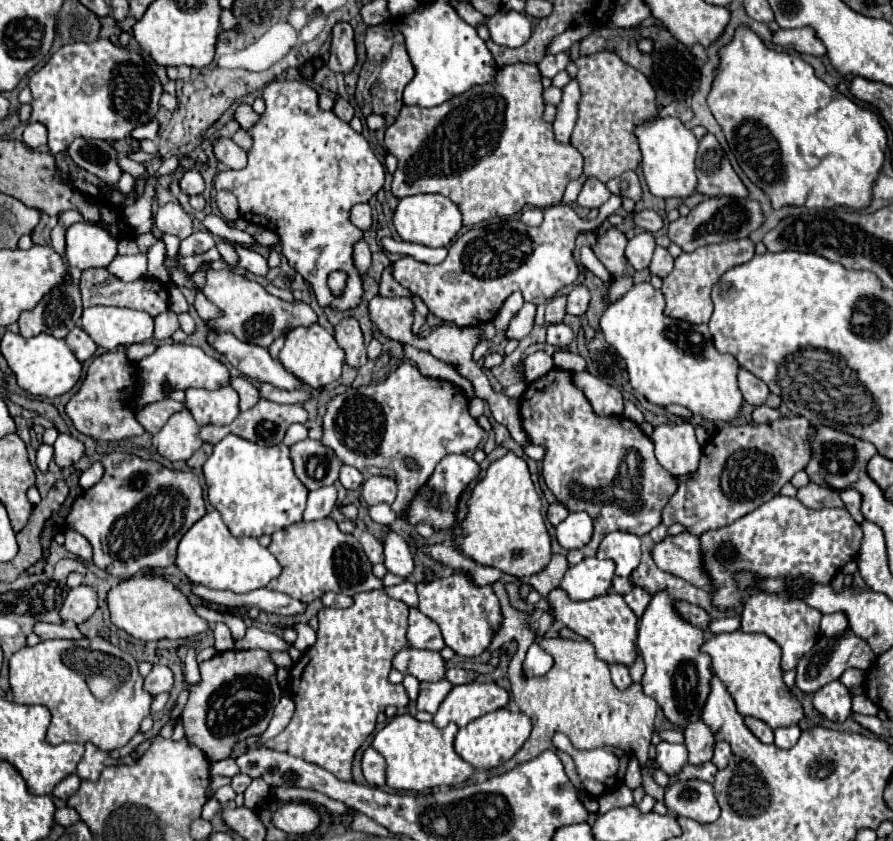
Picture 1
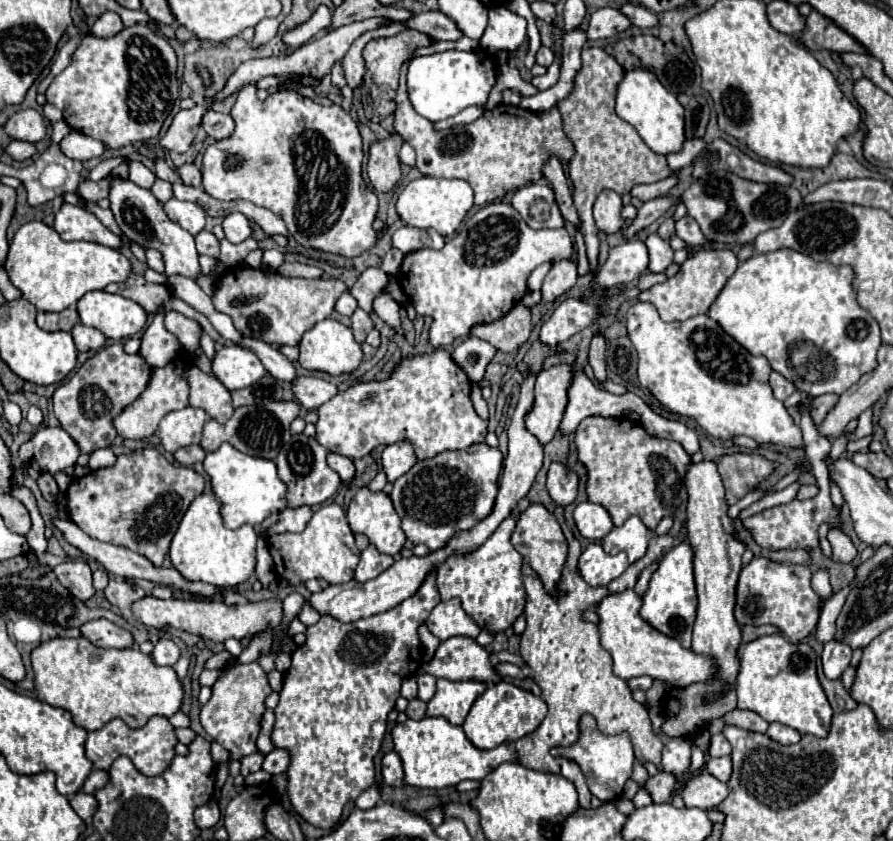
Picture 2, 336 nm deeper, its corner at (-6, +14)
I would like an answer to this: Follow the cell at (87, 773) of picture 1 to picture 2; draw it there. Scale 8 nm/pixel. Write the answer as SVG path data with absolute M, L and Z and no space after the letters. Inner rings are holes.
M164 716L150 718L148 724L142 726L142 728L138 728L138 730L128 728L124 724L124 720L116 718L116 720L110 720L104 728L88 732L88 738L86 738L86 758L94 764L94 768L108 770L110 764L118 756L128 756L134 762L134 766L144 776L158 776L158 774L162 774L170 766L172 758L176 756L174 754L174 744L176 742L178 740L174 736L174 728L170 726L170 722Z

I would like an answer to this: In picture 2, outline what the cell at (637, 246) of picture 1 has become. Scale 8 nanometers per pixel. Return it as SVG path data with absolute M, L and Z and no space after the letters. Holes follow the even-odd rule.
M628 240L620 246L614 246L610 248L610 254L608 254L608 260L598 268L596 272L596 284L604 290L604 288L614 288L614 286L622 286L622 284L628 284L632 280L636 280L642 272L646 272L648 268L648 250L646 250L646 244L642 240Z

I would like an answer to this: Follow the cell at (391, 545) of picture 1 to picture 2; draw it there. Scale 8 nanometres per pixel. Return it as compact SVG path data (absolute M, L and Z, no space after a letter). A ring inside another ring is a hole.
M360 488L348 506L348 524L352 532L362 532L382 554L398 554L406 542L402 520L384 492Z

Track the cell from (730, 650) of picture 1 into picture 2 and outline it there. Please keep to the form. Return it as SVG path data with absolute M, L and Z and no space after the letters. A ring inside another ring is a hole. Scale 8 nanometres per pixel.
M770 634L738 646L740 672L736 678L738 708L754 710L768 722L782 722L800 734L824 738L830 730L832 708L816 676L816 654L808 644L790 644L782 634Z

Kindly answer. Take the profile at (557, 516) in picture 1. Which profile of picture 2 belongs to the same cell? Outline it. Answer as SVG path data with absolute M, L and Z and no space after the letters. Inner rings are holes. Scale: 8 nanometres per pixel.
M554 462L548 470L548 492L550 498L558 504L558 506L568 506L574 502L576 492L578 492L578 478L574 472L566 470L564 464Z

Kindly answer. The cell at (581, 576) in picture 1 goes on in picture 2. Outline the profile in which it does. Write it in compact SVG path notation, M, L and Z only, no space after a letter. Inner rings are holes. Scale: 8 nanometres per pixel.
M600 542L588 544L588 548L582 552L578 560L578 570L580 576L590 584L590 586L606 586L614 578L618 578L626 568L628 568L628 558L626 554L606 554Z

